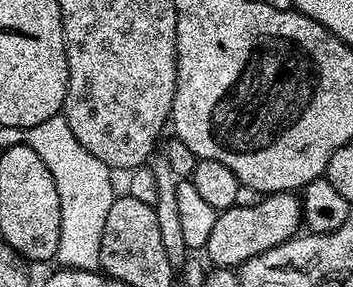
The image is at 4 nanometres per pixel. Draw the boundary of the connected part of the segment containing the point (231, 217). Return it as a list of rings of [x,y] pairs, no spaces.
[[[279,191],[275,195],[267,195],[255,205],[229,207],[218,214],[215,226],[211,229],[211,237],[207,237],[204,254],[209,254],[213,267],[240,268],[251,257],[263,253],[267,249],[275,249],[275,245],[286,243],[302,230],[303,216],[301,200],[292,191]]]

